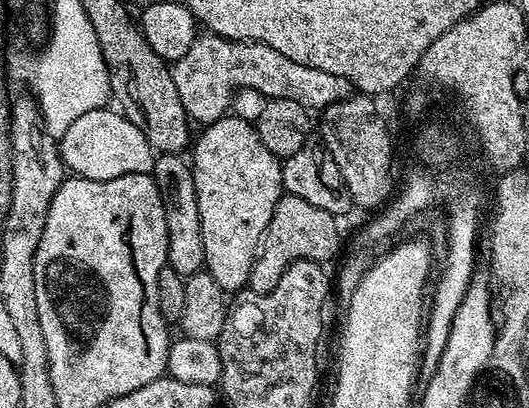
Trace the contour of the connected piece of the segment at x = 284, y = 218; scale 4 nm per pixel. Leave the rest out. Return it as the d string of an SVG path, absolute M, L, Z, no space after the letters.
M281 195L278 206L274 206L274 214L270 218L270 226L264 231L264 239L256 254L256 261L250 270L248 288L258 294L267 294L278 286L278 278L286 274L286 270L299 260L319 260L329 262L341 251L340 228L337 217L326 210L318 210L318 206L310 206L306 198Z

